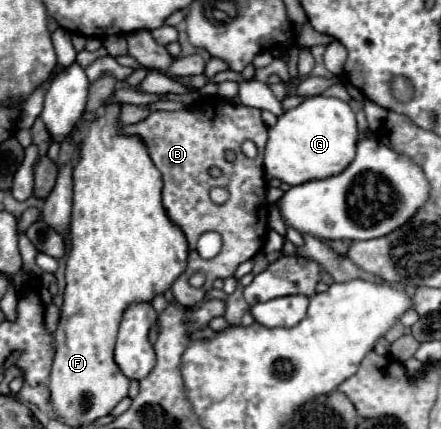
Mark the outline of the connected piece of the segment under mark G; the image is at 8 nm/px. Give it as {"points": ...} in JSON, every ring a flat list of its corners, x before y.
{"points":[[325,95,307,97,295,109,285,111,269,129,263,161,265,177,275,177,289,185,301,185,305,181,331,177,333,173,341,173,341,169,353,161,357,141,357,119,345,101]]}

